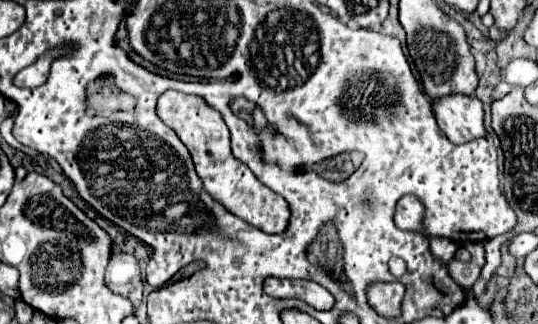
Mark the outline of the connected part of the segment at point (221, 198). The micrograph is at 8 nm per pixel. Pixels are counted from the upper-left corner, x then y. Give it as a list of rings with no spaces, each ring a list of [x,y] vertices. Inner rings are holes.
[[[169,90],[157,102],[157,116],[167,126],[171,126],[181,142],[187,146],[193,156],[197,176],[213,198],[255,228],[261,228],[263,232],[279,234],[286,229],[291,214],[289,204],[285,202],[285,198],[263,186],[241,160],[233,158],[229,146],[229,130],[217,110],[207,106],[199,96]],[[255,206],[277,206],[277,210],[255,210]]]

